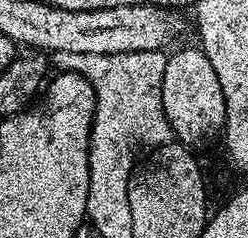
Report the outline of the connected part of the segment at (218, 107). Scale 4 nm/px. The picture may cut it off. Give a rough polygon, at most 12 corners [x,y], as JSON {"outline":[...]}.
{"outline":[[200,47],[167,56],[161,102],[187,147],[223,132],[226,104]]}

